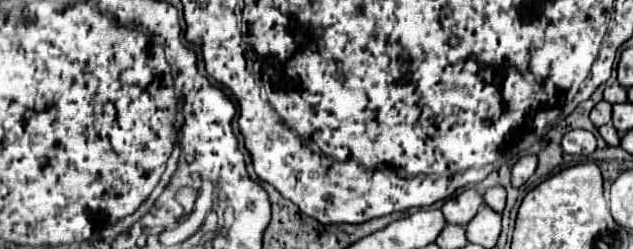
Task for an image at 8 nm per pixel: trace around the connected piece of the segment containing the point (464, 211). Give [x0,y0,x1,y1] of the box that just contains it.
[440,189,484,227]

